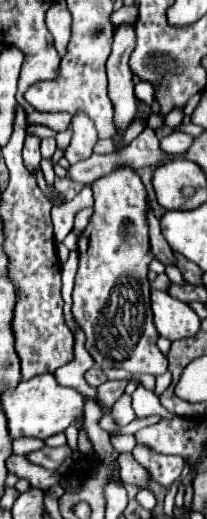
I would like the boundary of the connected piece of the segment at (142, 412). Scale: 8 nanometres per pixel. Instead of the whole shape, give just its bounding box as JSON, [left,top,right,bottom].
[131,383,175,419]

